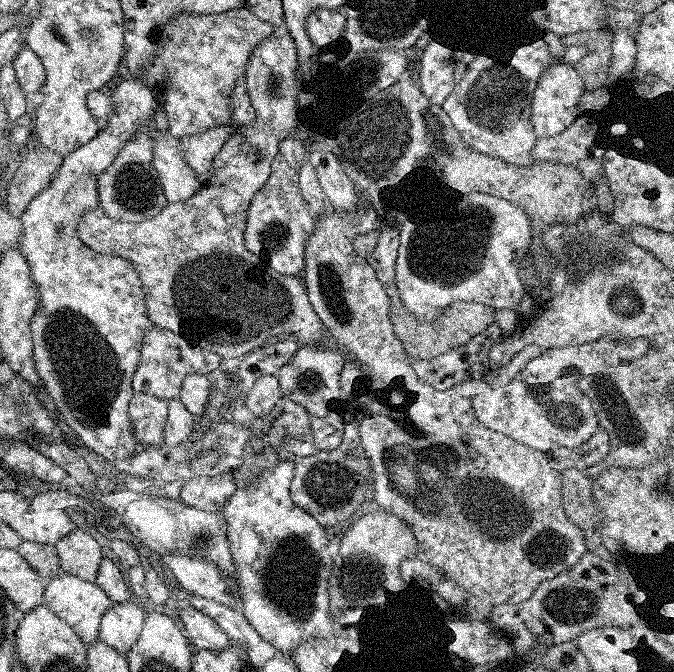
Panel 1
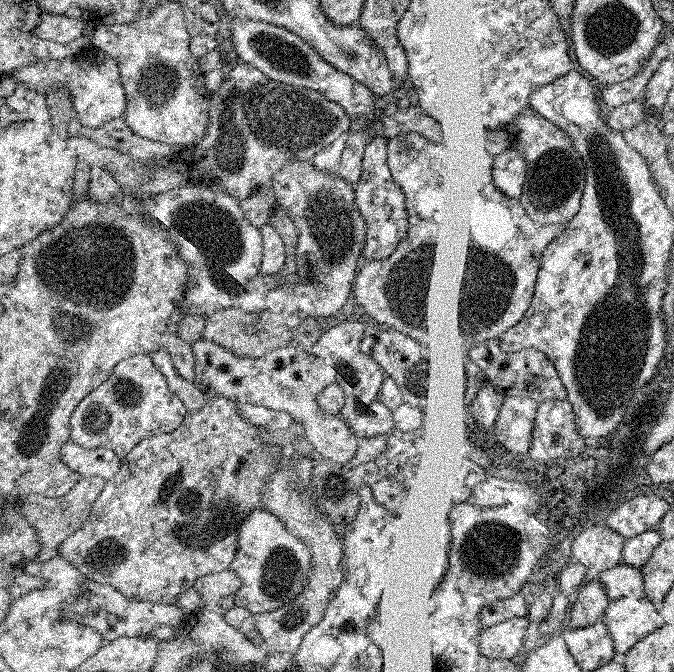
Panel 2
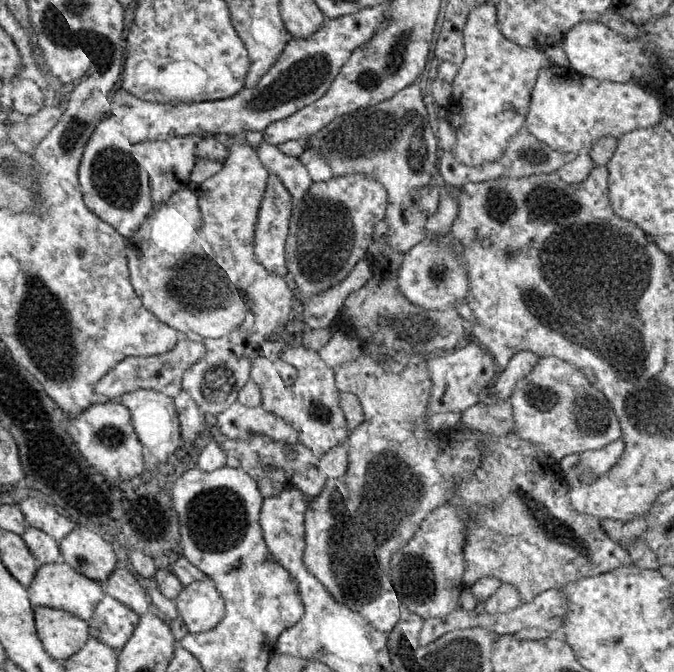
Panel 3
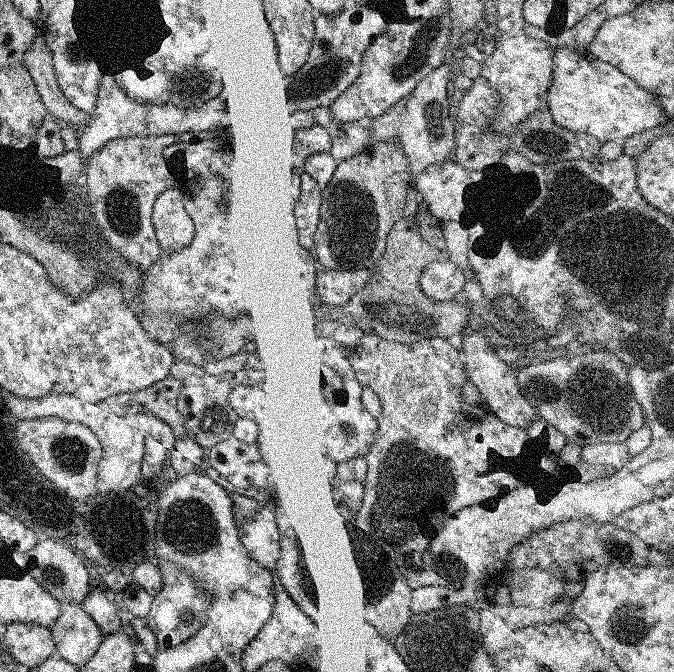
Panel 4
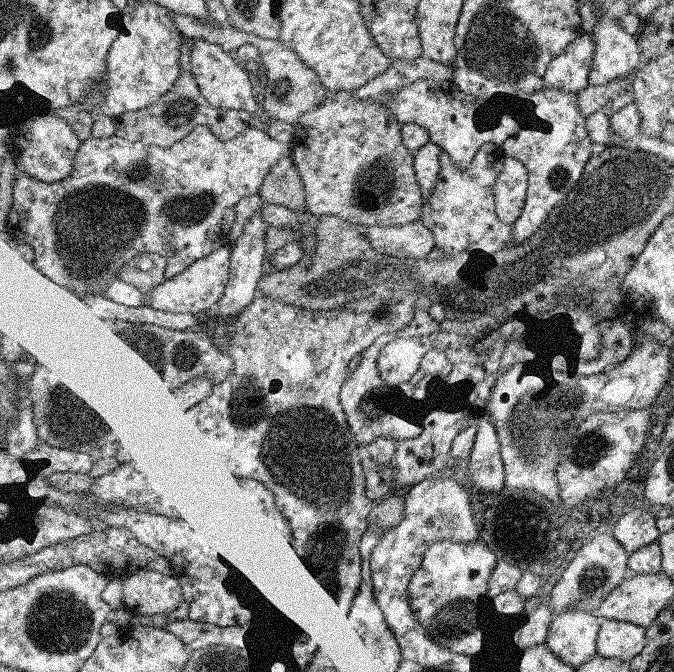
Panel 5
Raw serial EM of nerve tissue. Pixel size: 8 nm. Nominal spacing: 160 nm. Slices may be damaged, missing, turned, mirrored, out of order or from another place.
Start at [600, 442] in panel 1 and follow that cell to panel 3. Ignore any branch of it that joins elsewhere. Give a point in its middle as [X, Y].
[598, 461]

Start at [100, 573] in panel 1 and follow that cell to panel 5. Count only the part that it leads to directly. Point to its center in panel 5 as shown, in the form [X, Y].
[534, 633]

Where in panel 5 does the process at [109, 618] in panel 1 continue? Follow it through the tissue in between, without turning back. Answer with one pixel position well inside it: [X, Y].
[574, 635]

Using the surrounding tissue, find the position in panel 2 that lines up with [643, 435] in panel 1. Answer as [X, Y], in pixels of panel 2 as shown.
[22, 443]

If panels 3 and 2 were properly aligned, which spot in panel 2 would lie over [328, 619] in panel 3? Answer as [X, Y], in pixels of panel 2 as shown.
[334, 644]

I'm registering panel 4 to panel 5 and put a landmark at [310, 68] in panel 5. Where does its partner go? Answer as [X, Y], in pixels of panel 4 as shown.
[408, 88]

